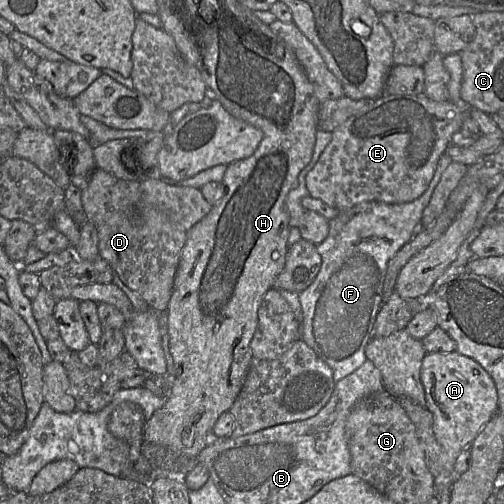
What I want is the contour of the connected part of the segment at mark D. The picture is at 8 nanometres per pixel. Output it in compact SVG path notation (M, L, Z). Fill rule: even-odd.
M101 169L93 173L81 195L86 221L94 224L97 230L99 256L111 266L121 282L138 293L151 309L165 312L187 232L171 223L159 210L151 210L144 225L132 224L129 209L140 197L140 181L123 180Z

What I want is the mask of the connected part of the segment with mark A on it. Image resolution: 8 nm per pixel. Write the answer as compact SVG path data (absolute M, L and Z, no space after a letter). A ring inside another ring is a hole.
M458 352L427 353L422 361L421 382L425 390L425 407L433 415L434 436L442 449L442 464L447 470L453 470L459 454L469 449L483 427L498 413L498 394L495 383L480 364Z

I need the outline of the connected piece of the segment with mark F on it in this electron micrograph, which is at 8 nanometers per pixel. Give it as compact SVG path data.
M428 186L419 198L407 203L362 202L339 209L338 215L329 220L328 236L317 245L322 258L320 271L313 283L299 293L299 300L303 314L301 339L332 369L335 382L353 373L367 360L365 348L374 337L374 324L383 304L388 262L418 231L423 211L434 190L435 187Z

